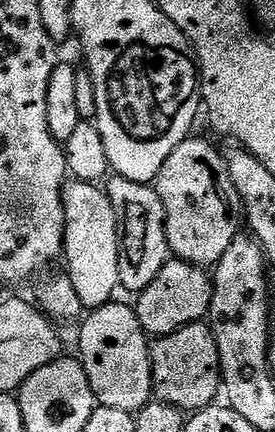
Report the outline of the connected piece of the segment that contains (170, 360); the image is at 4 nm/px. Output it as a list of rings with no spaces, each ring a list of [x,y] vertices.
[[[204,321],[192,322],[170,334],[162,334],[152,343],[153,393],[156,401],[196,412],[218,401],[223,390],[219,348],[213,330]]]

